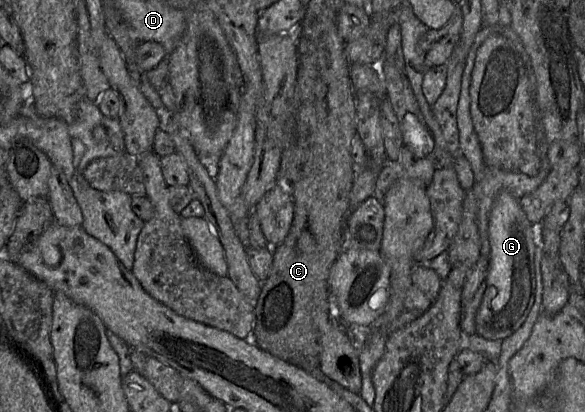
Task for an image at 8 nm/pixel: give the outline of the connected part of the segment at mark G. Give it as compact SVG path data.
M507 191L498 194L489 217L490 255L486 290L475 315L475 333L503 340L527 318L536 292L535 255L539 254L537 227L527 218L520 200Z

